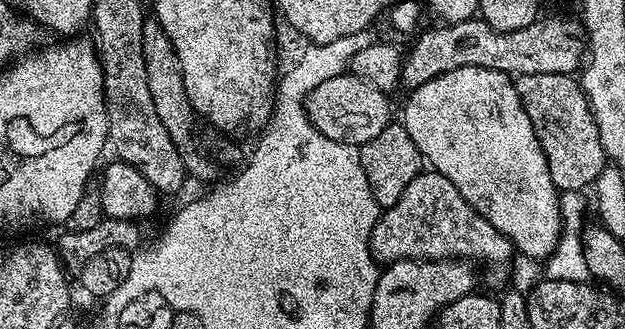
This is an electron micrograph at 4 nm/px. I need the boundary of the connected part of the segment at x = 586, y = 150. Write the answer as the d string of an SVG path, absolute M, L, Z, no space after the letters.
M532 73L514 79L514 88L538 134L552 181L559 192L585 192L593 188L601 171L608 166L600 129L594 120L588 97L574 75Z

